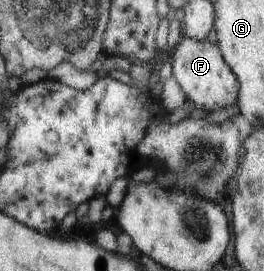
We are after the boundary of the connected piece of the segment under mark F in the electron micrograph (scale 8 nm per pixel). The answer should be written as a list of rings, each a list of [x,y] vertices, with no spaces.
[[[183,35],[181,42],[175,47],[173,52],[173,68],[175,78],[195,108],[202,107],[206,112],[212,113],[215,110],[238,104],[241,93],[241,79],[232,70],[232,66],[226,60],[219,43],[214,44],[212,40],[194,40]]]

